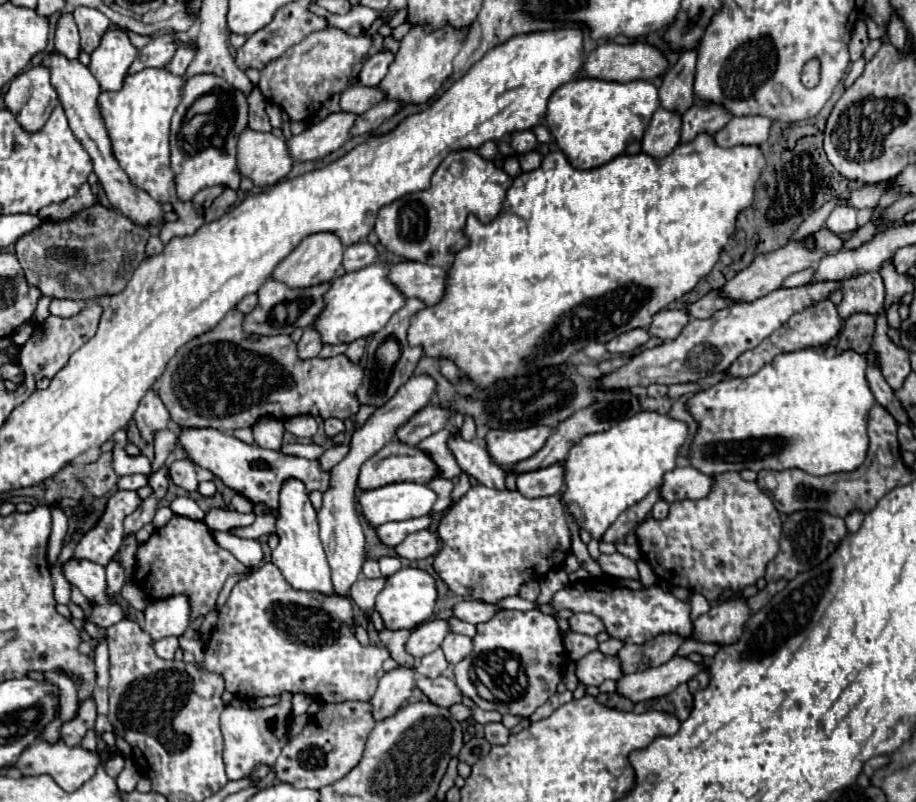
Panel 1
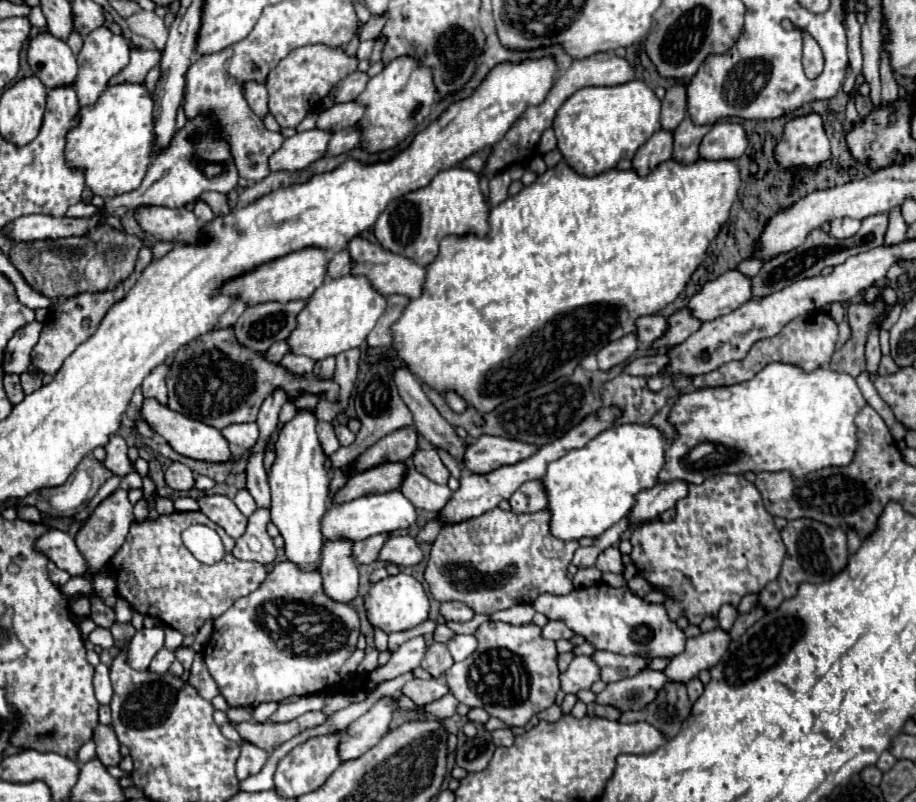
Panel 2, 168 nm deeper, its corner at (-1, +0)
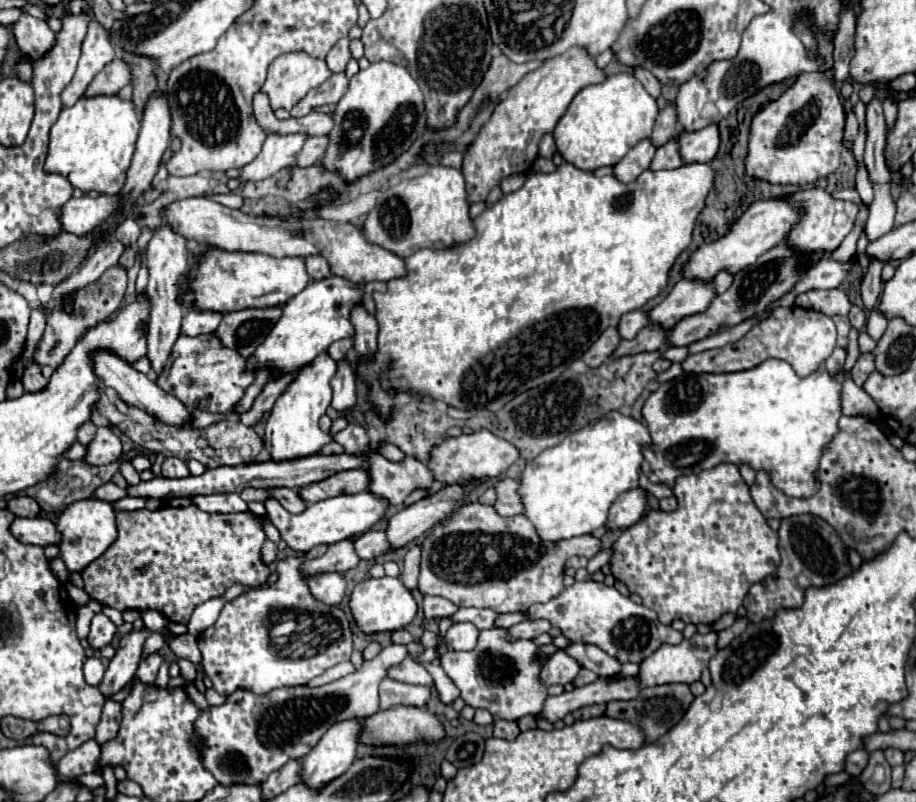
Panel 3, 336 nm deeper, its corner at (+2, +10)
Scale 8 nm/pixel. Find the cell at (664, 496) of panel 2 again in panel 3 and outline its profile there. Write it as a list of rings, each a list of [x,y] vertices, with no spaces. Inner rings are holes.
[[[641,488],[621,494],[621,498],[617,498],[617,502],[613,502],[613,506],[609,508],[609,518],[605,524],[607,530],[617,530],[617,528],[623,530],[633,526],[637,520],[641,520],[645,508],[647,508],[647,496]]]

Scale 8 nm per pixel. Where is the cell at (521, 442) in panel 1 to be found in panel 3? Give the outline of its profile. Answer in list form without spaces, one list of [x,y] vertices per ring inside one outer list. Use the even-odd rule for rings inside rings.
[[[479,430],[473,434],[461,434],[459,438],[445,438],[441,444],[433,446],[431,458],[427,462],[429,470],[433,470],[433,480],[443,486],[467,486],[467,480],[487,480],[499,478],[515,460],[519,458],[519,450],[507,440],[491,434],[489,430]]]

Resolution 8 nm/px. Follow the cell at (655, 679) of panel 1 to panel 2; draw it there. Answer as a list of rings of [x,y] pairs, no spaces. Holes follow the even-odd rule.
[[[648,668],[632,678],[624,678],[620,682],[608,684],[606,690],[596,696],[596,702],[616,706],[622,712],[642,710],[658,696],[658,692],[660,692],[660,688],[664,688],[664,684],[668,684],[666,674],[660,670]]]

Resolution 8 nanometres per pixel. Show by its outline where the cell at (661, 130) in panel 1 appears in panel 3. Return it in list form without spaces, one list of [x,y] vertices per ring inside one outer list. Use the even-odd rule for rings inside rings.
[[[641,140],[637,146],[633,146],[633,150],[629,150],[629,154],[625,154],[625,158],[621,158],[619,164],[613,166],[613,176],[619,182],[633,182],[633,178],[649,168],[653,156],[653,144],[649,140]]]

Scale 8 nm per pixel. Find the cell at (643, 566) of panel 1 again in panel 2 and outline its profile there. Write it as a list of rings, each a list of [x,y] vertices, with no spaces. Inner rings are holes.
[[[638,574],[628,580],[628,588],[630,588],[636,596],[646,596],[646,594],[650,594],[650,592],[654,590],[654,588],[652,588],[642,576],[638,576]]]

